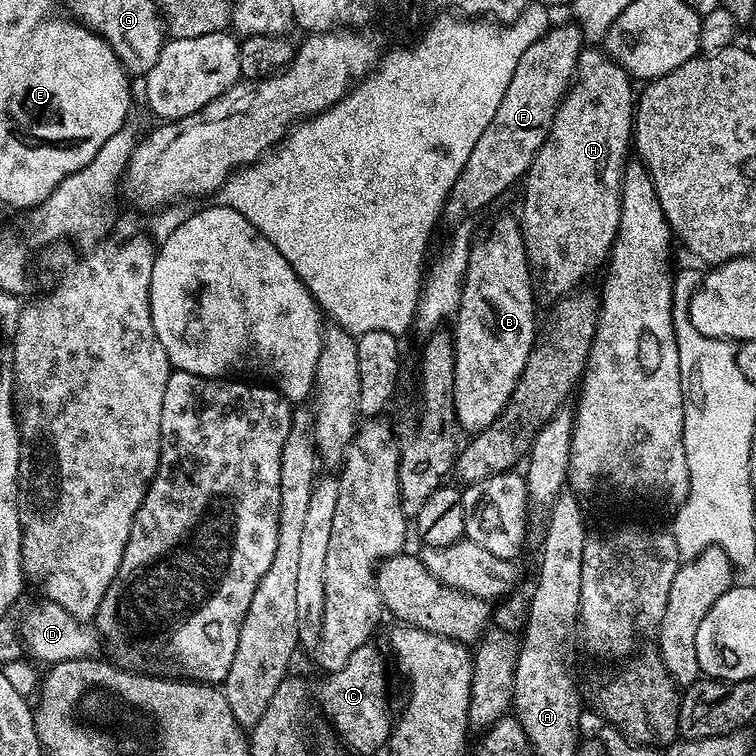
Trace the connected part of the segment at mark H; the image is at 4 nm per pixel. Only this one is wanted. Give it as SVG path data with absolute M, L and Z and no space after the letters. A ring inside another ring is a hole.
M581 51L576 75L556 107L546 142L542 142L522 181L524 205L518 211L518 223L524 235L524 250L539 287L541 284L551 298L579 289L576 287L607 261L620 224L620 177L626 162L624 154L629 152L634 136L633 81L611 56L600 52Z

